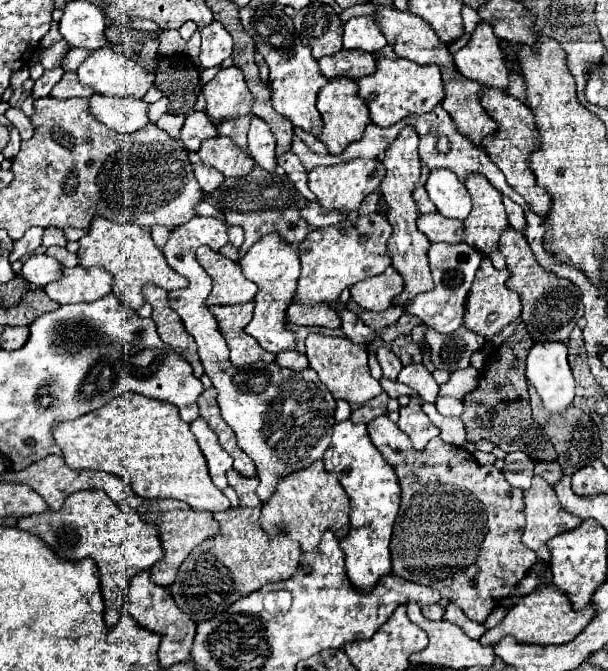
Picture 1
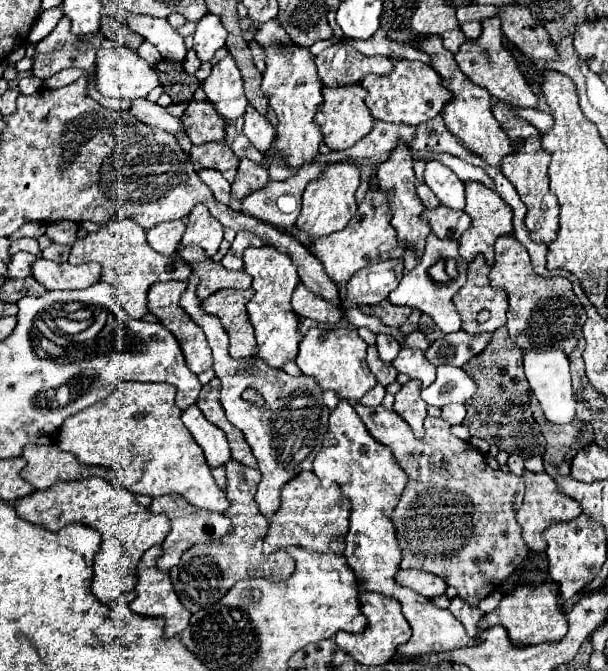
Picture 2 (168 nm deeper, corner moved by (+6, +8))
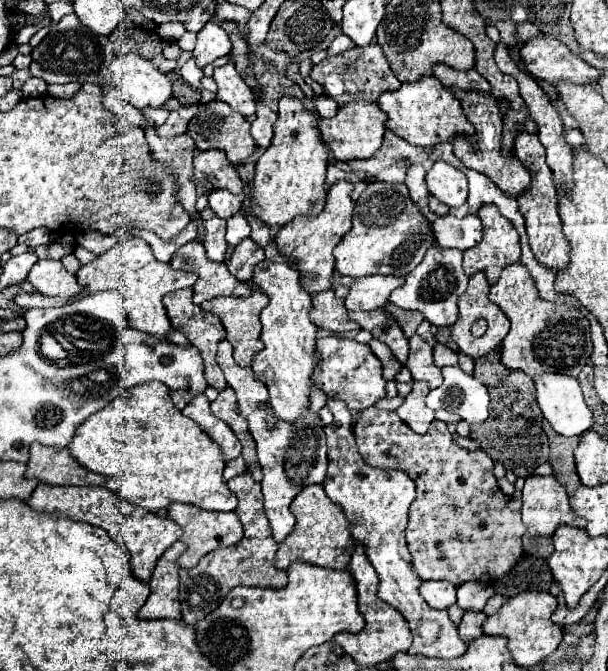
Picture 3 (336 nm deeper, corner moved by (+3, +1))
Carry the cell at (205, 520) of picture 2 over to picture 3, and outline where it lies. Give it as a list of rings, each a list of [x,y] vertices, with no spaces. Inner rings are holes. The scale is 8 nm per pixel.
[[[172,503],[168,507],[168,517],[184,529],[184,535],[180,537],[180,541],[186,545],[186,551],[178,557],[178,567],[182,567],[182,569],[196,567],[200,557],[204,557],[206,553],[210,553],[218,547],[236,545],[244,535],[242,523],[238,521],[236,513],[218,513],[218,511],[206,511],[206,509],[194,507],[194,505],[186,505],[186,503]]]

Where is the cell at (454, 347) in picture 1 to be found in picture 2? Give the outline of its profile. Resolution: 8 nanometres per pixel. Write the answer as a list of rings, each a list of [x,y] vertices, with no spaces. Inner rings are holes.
[[[455,332],[455,334],[445,334],[443,338],[435,340],[429,350],[425,352],[427,360],[435,366],[441,364],[451,364],[451,366],[463,366],[469,362],[479,350],[473,348],[473,338],[467,332]]]

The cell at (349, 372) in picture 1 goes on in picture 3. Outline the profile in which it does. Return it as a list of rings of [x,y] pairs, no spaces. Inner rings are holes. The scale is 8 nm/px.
[[[324,337],[316,341],[316,353],[320,355],[320,363],[314,369],[312,383],[322,389],[330,399],[342,399],[348,409],[362,411],[366,407],[372,407],[378,399],[386,395],[382,365],[368,345],[344,337]]]

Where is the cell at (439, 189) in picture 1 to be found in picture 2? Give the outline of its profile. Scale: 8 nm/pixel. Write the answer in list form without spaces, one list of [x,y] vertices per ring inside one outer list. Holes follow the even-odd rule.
[[[431,160],[425,168],[425,184],[435,192],[443,206],[453,210],[465,208],[465,184],[445,164]]]

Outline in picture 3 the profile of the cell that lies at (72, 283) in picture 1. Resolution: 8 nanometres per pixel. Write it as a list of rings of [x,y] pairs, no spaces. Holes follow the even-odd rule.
[[[36,261],[28,273],[28,281],[48,297],[72,299],[78,297],[84,287],[76,281],[72,273],[68,273],[60,261]]]

